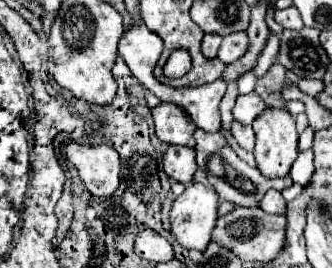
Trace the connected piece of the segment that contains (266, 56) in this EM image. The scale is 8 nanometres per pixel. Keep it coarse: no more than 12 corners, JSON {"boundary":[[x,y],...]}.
{"boundary":[[269,33],[251,73],[257,79],[269,71],[279,51],[279,37]]}

